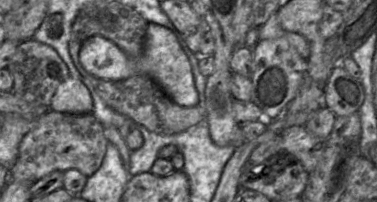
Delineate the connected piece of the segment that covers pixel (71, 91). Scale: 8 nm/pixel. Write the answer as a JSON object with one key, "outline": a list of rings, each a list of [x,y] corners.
{"outline":[[[70,76],[57,88],[49,108],[65,114],[90,114],[93,99],[83,83]]]}

